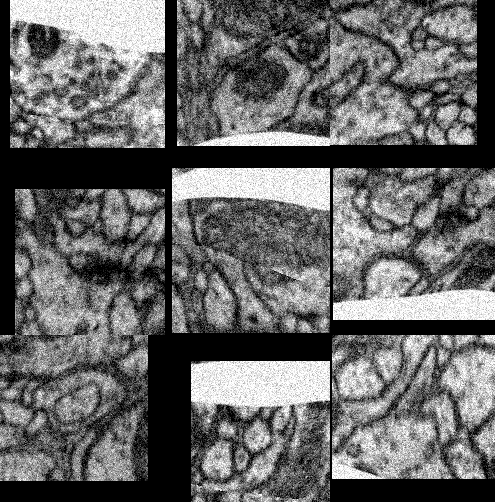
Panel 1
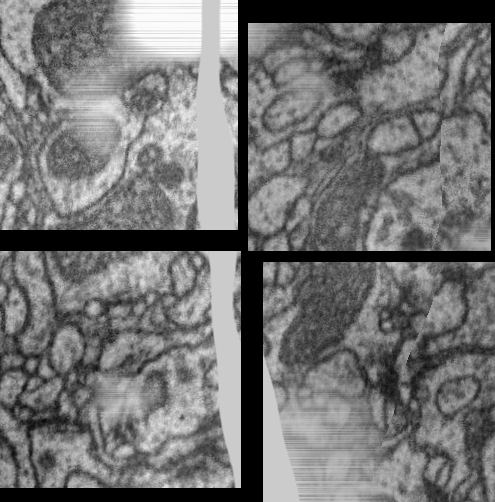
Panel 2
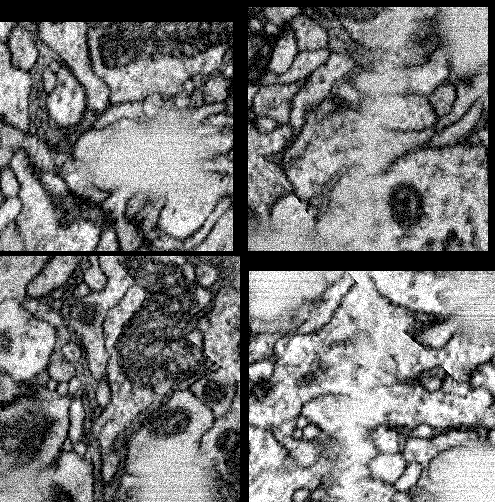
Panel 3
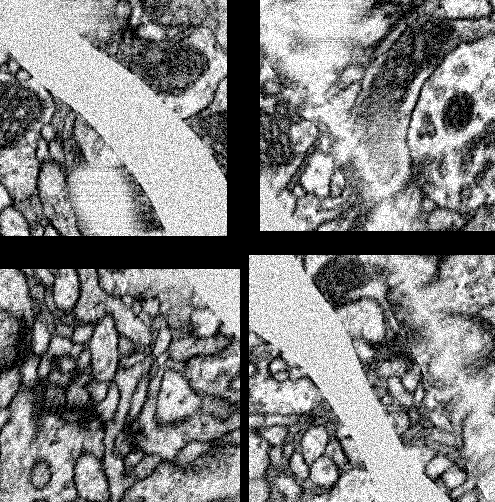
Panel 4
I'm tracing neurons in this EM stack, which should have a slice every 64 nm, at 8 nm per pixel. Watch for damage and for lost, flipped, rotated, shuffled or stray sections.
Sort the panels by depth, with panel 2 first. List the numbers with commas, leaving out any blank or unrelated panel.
2, 4, 1, 3

